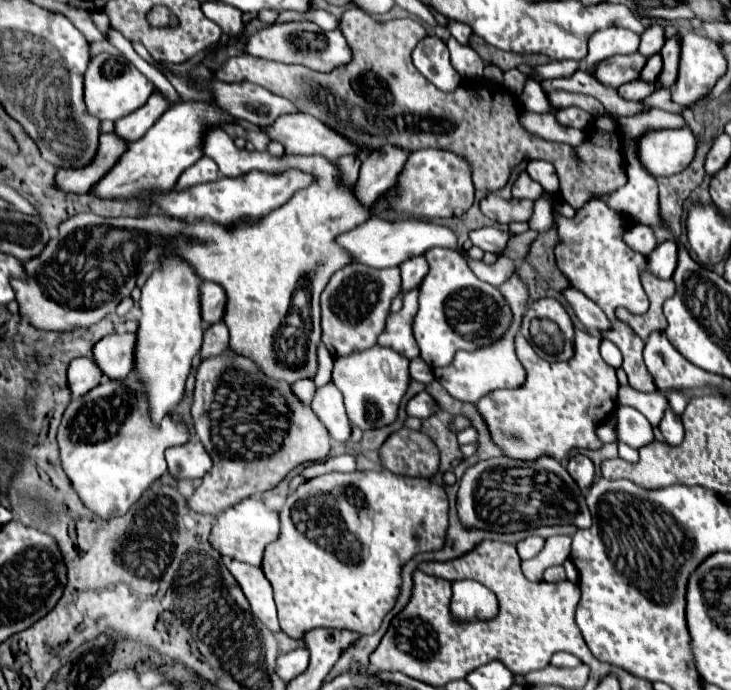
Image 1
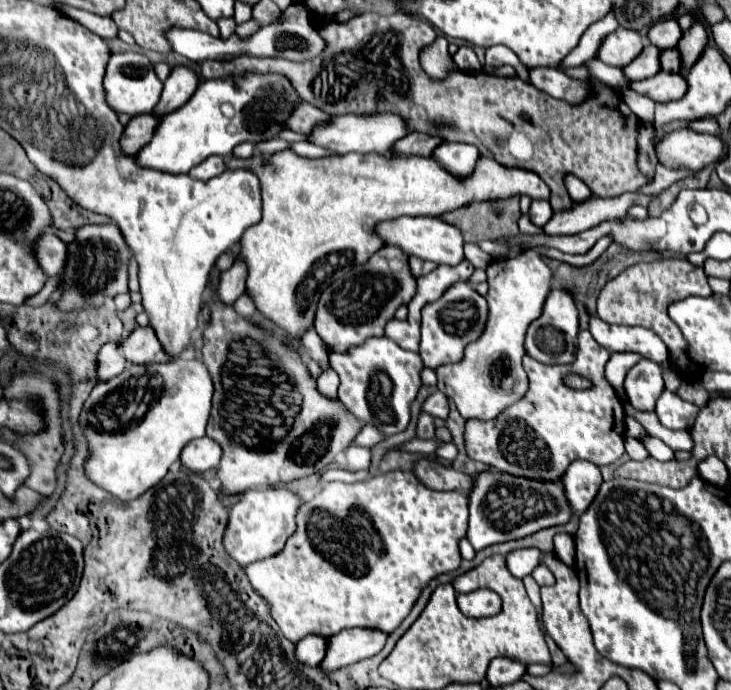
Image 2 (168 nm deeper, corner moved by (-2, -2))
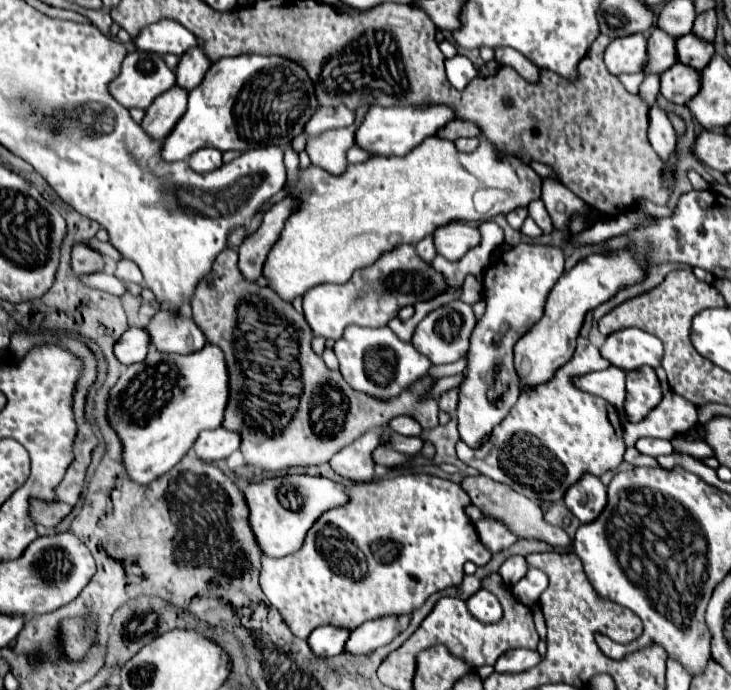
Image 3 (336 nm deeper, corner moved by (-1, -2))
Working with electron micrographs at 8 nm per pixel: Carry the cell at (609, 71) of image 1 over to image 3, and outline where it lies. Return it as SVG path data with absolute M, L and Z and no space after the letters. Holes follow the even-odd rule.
M655 28L647 42L647 64L643 68L645 74L661 74L675 64L675 40L663 34L663 30Z

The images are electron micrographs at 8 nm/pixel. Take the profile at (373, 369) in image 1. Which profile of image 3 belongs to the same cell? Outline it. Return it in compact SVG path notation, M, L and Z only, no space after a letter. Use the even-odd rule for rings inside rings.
M347 326L343 338L335 342L335 356L339 360L341 374L345 382L357 390L365 392L379 400L397 398L401 392L409 390L417 380L421 380L429 368L431 360L419 354L413 344L401 342L389 326L383 328L361 328L361 326Z

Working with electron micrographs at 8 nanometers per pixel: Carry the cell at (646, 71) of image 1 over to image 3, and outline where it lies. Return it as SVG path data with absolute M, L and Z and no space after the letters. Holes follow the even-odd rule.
M687 34L677 40L677 62L693 68L693 70L703 70L703 66L711 60L713 54L713 44L699 42L693 34Z

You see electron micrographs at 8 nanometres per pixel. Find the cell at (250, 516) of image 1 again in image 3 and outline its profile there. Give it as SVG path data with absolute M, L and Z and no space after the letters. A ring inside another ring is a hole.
M283 476L265 478L243 488L243 496L249 508L249 526L263 556L287 556L303 544L303 538L315 518L331 506L347 502L343 486L321 476Z

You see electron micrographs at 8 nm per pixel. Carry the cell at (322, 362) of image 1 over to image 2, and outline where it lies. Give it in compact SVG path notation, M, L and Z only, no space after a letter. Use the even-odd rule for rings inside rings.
M308 328L308 330L304 332L302 342L304 342L304 346L308 348L310 356L312 356L314 360L318 358L318 360L320 360L320 366L322 366L322 368L326 368L326 366L328 366L328 352L324 350L322 340L320 340L320 336L316 334L316 330L314 330L314 328Z

